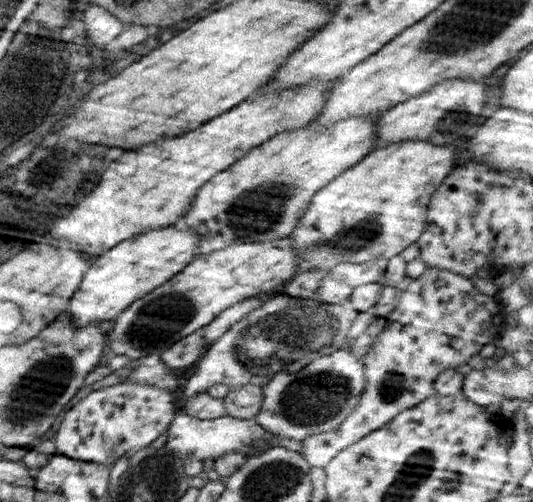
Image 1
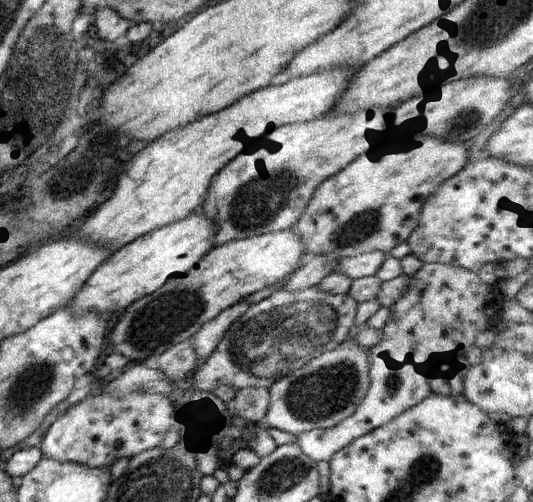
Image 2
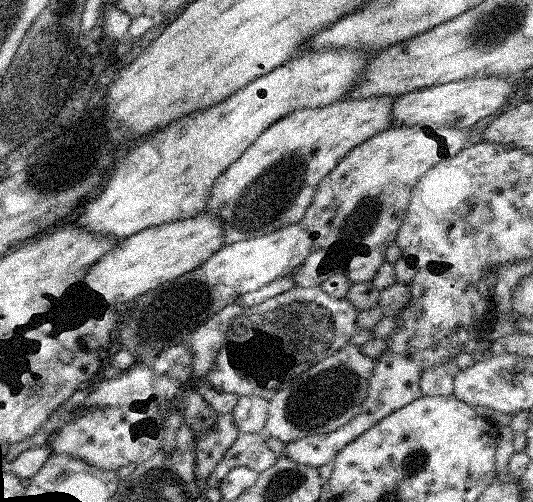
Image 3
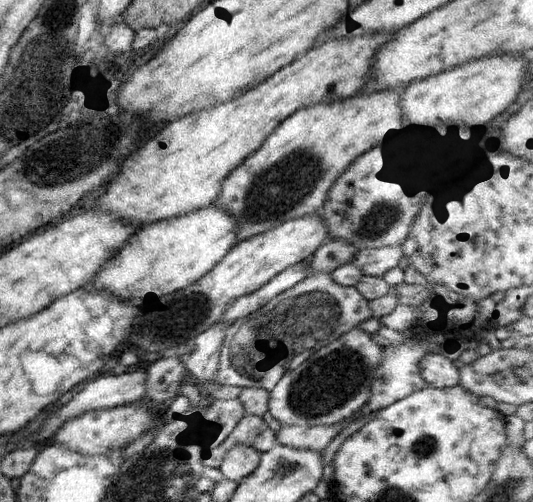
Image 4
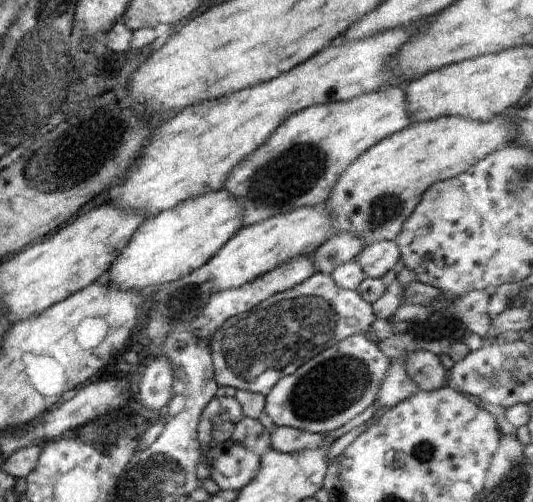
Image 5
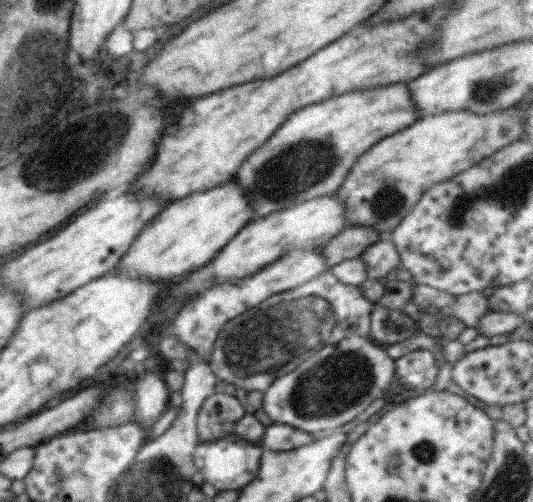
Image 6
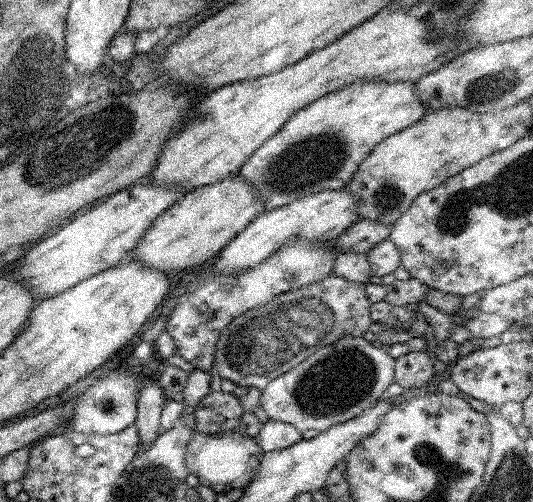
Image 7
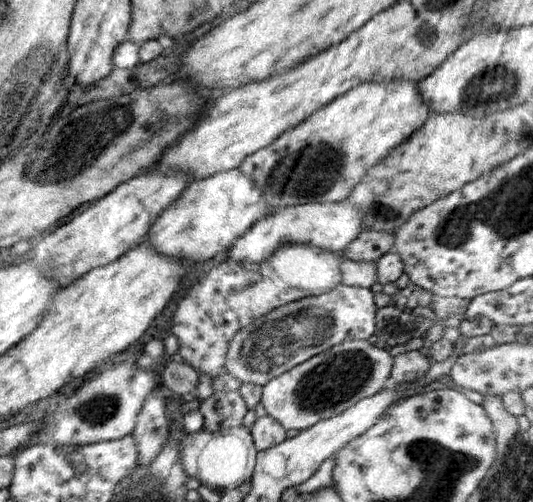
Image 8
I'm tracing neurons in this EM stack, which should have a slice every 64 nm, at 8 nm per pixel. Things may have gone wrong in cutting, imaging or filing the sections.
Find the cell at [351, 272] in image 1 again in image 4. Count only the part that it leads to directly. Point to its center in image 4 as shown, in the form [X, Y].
[374, 261]

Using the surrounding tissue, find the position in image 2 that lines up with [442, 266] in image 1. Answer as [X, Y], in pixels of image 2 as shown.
[443, 257]

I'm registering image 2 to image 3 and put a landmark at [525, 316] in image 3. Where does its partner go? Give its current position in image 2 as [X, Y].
[526, 305]

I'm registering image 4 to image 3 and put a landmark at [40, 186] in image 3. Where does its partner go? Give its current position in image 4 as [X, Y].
[41, 178]

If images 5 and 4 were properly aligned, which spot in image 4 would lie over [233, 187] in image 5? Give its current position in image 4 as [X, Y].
[235, 193]

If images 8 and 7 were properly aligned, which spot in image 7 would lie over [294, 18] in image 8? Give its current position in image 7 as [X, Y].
[285, 13]

